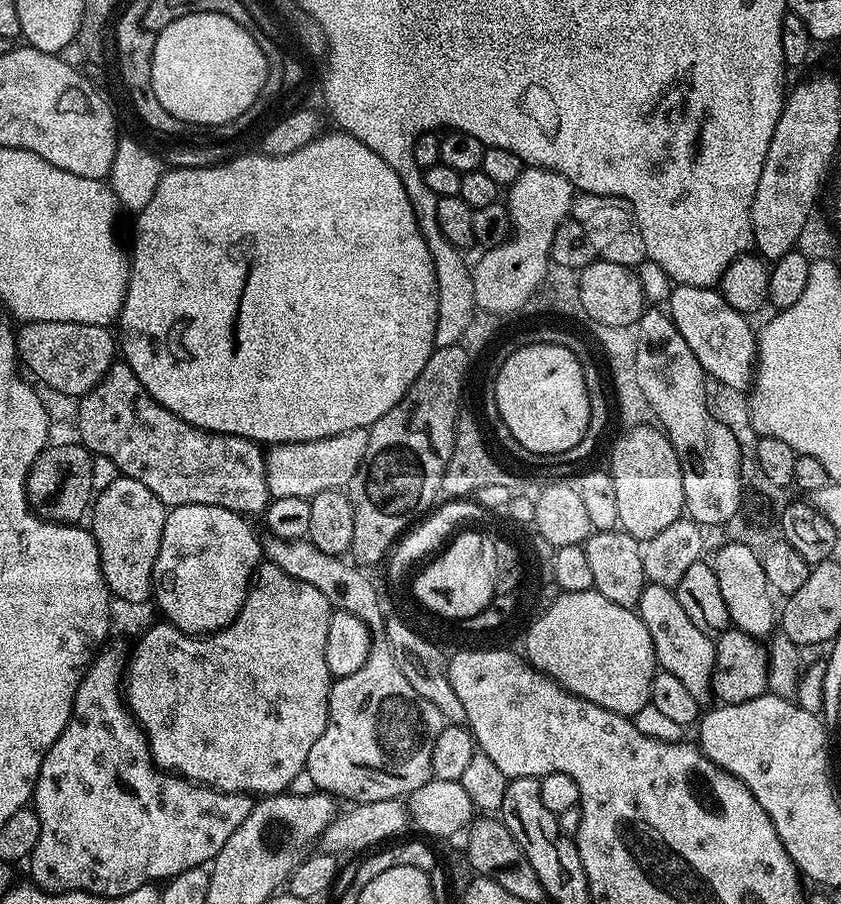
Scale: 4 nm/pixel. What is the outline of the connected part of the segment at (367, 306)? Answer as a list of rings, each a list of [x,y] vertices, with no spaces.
[[[343,130],[325,131],[316,137],[302,150],[294,150],[294,154],[282,154],[281,156],[239,156],[233,155],[231,159],[225,160],[223,164],[210,165],[208,168],[181,168],[173,167],[172,172],[165,171],[158,182],[158,190],[154,190],[150,202],[142,211],[135,213],[136,233],[132,236],[132,248],[130,244],[130,267],[128,269],[128,289],[124,305],[118,317],[120,324],[120,336],[118,332],[118,352],[123,363],[134,370],[138,382],[148,391],[150,396],[170,414],[182,418],[182,422],[190,422],[190,426],[201,428],[207,432],[217,432],[218,434],[230,434],[231,436],[241,436],[247,440],[254,440],[261,446],[271,446],[274,444],[289,444],[290,442],[310,442],[318,438],[330,438],[334,434],[342,434],[346,430],[358,430],[359,428],[371,428],[382,414],[386,414],[399,400],[404,399],[404,395],[410,390],[410,386],[422,374],[426,362],[432,356],[437,347],[435,342],[435,322],[438,318],[438,286],[435,282],[435,264],[427,250],[426,240],[418,228],[415,221],[414,209],[410,206],[410,201],[406,198],[405,187],[399,178],[399,172],[393,165],[389,164],[385,157],[374,154],[370,146],[358,142],[348,132]]]

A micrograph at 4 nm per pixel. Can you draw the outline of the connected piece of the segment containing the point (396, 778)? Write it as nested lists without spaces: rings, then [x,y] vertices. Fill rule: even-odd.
[[[373,639],[366,662],[362,662],[354,674],[333,679],[326,730],[322,738],[310,746],[307,770],[319,791],[341,801],[370,804],[380,799],[407,797],[418,790],[418,786],[433,779],[434,742],[438,742],[438,734],[442,734],[445,723],[438,706],[434,706],[434,702],[426,702],[426,698],[422,698],[422,694],[418,694],[418,690],[406,682],[406,674],[398,670],[398,662],[394,662],[388,641]]]

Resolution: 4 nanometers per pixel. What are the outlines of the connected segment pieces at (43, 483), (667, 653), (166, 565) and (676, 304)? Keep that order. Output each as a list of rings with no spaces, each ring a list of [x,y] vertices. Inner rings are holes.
[[[79,442],[55,444],[40,452],[34,466],[30,466],[28,502],[45,520],[54,520],[58,524],[75,524],[83,521],[83,516],[85,519],[94,500],[90,482],[93,455]]]
[[[645,584],[638,611],[646,630],[650,630],[657,665],[663,671],[674,674],[674,678],[680,679],[690,689],[690,695],[701,706],[707,705],[709,703],[707,700],[711,701],[714,696],[712,671],[716,653],[715,639],[702,634],[702,630],[698,630],[698,626],[694,626],[694,622],[690,622],[686,610],[682,610],[682,602],[678,602],[675,591],[666,585]]]
[[[191,504],[190,506],[178,506],[171,509],[164,517],[164,529],[162,530],[162,542],[158,550],[158,558],[154,562],[154,570],[152,571],[152,590],[154,600],[160,603],[160,608],[164,611],[163,619],[167,623],[174,625],[178,630],[182,630],[188,636],[201,637],[205,634],[211,634],[222,630],[230,622],[234,622],[234,618],[242,610],[244,599],[248,596],[248,589],[256,575],[256,569],[262,563],[262,540],[252,533],[252,528],[239,512],[231,512],[217,504]]]
[[[675,285],[666,305],[682,338],[694,351],[705,373],[732,388],[747,391],[754,380],[757,335],[743,313],[734,310],[721,293],[711,288]]]

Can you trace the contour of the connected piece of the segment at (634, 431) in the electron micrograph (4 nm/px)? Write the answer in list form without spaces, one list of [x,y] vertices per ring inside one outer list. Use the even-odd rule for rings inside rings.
[[[646,423],[629,427],[624,433],[612,448],[610,465],[618,497],[619,527],[643,541],[661,534],[670,522],[685,515],[682,466],[674,446],[659,427]]]

